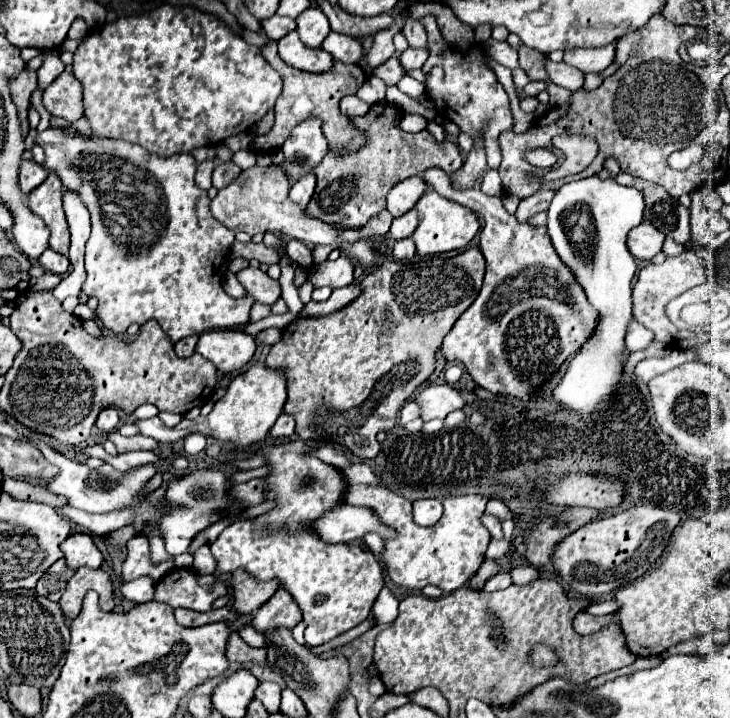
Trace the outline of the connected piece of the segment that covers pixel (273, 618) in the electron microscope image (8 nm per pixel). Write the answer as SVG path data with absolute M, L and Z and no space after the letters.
M278 588L276 594L254 612L252 626L258 632L266 634L276 628L294 628L300 620L302 620L302 614L300 614L294 598L290 598L290 594L286 594L286 590Z

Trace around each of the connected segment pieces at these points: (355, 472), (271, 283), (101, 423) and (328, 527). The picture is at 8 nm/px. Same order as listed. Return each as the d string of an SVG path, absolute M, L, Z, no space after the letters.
M364 462L354 464L352 468L346 468L344 474L346 474L346 482L350 482L350 484L382 486L382 480L380 480L380 478L374 474L374 470L372 470L368 464L364 464Z
M244 268L238 274L240 284L246 288L246 292L258 300L260 304L274 304L280 296L280 284L276 280L272 280L266 272L262 272L260 268Z
M114 406L110 408L104 408L100 414L98 414L98 420L96 420L96 428L102 430L102 432L112 432L118 424L120 416L118 416L118 410Z
M346 503L329 510L326 516L314 522L314 530L318 530L326 542L354 542L364 538L368 532L376 532L382 540L392 540L398 536L392 526L378 520L372 508Z

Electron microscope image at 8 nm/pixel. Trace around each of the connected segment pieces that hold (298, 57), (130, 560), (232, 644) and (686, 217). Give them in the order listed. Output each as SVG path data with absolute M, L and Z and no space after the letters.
M290 32L278 42L278 54L288 66L304 72L326 72L334 62L322 48L304 46L298 32Z
M136 536L126 546L128 546L128 558L126 558L124 568L122 568L122 578L126 582L136 580L140 576L150 576L154 582L160 582L170 570L176 568L176 564L172 560L162 562L158 566L154 566L150 562L150 550L148 550L146 536Z
M238 632L230 634L230 642L228 642L228 652L226 656L234 662L256 662L256 664L266 664L266 648L252 648L248 646Z
M618 174L616 182L624 186L634 186L644 194L644 220L654 224L662 234L678 244L686 244L690 240L690 214L688 208L680 206L678 198L670 196L662 186L634 178L630 174Z

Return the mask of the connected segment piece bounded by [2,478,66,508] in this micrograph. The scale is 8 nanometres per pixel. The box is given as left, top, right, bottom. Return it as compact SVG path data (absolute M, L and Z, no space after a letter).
M4 478L2 492L6 492L8 496L12 496L16 500L24 500L24 502L44 502L44 504L50 504L54 508L66 504L66 498L56 496L56 494L44 490L44 488L34 488L30 482L20 480L20 478Z

